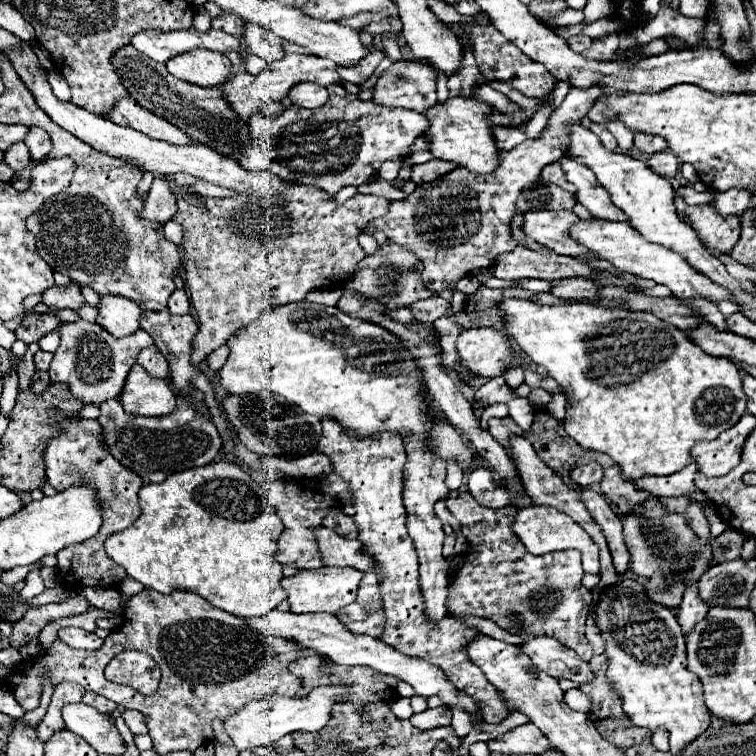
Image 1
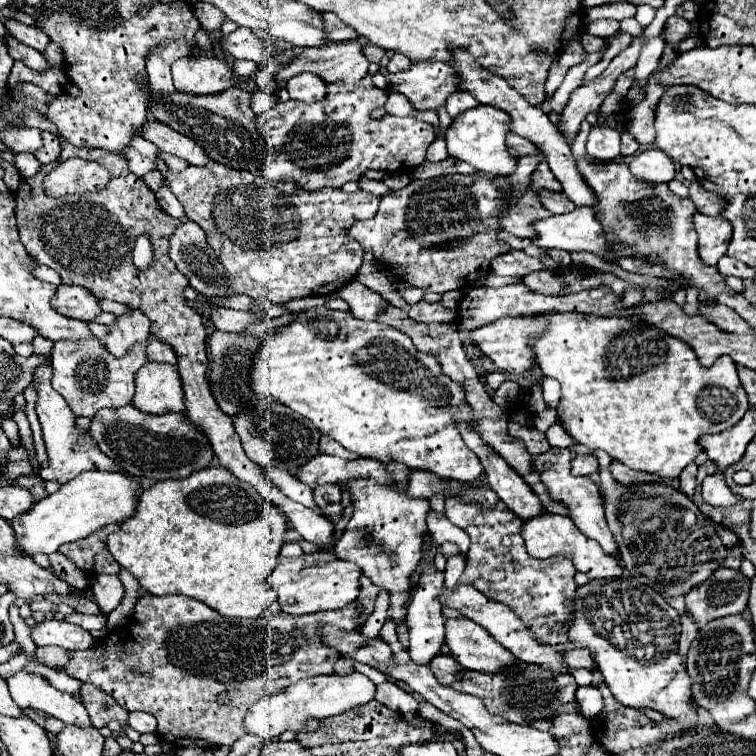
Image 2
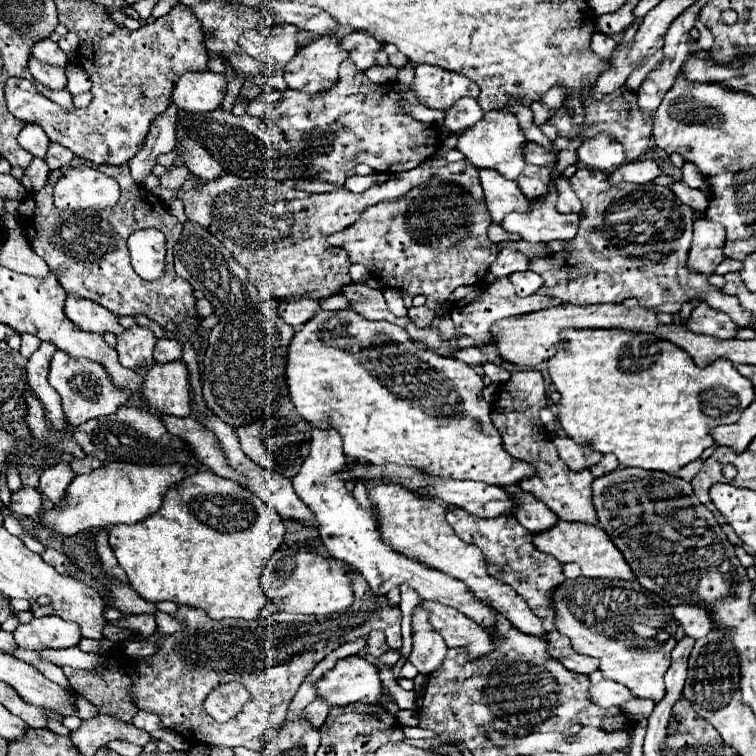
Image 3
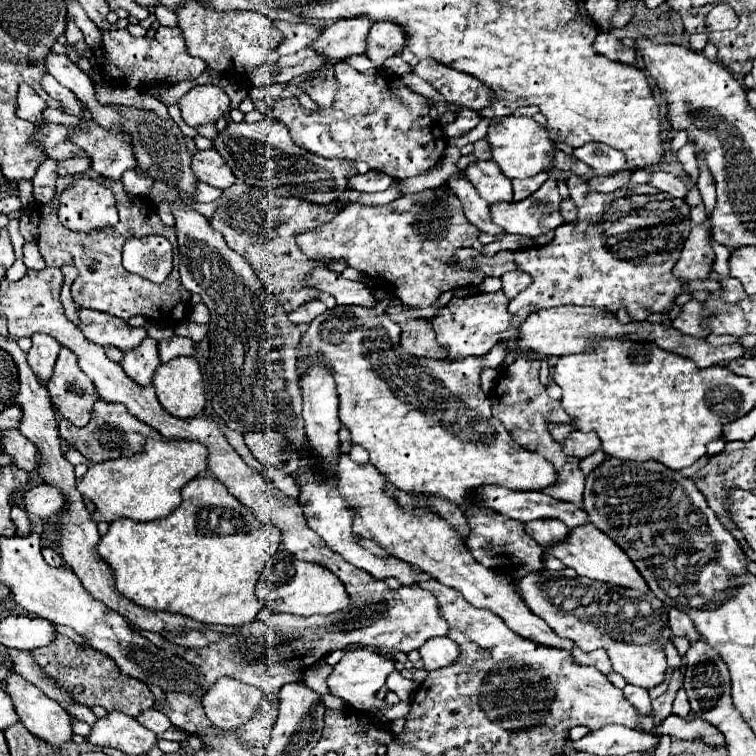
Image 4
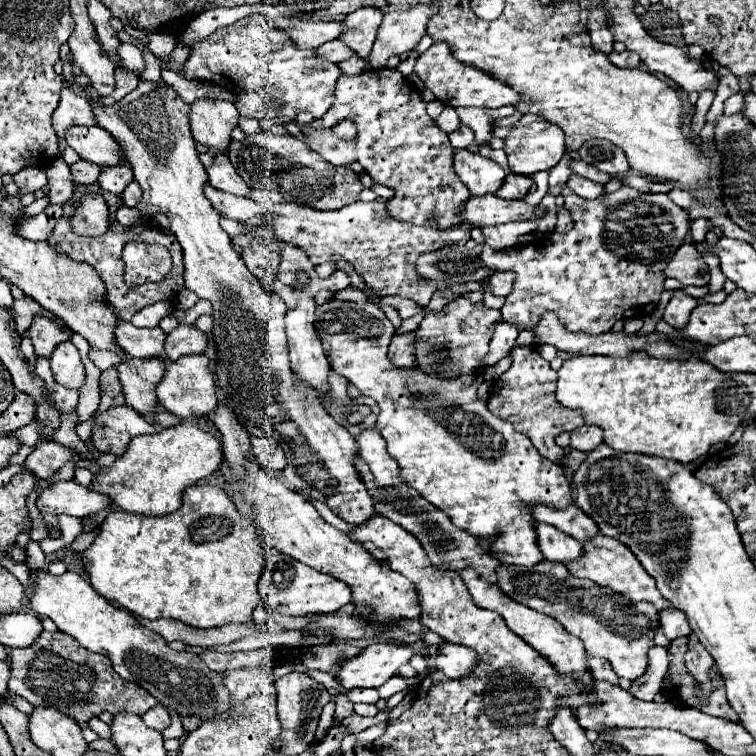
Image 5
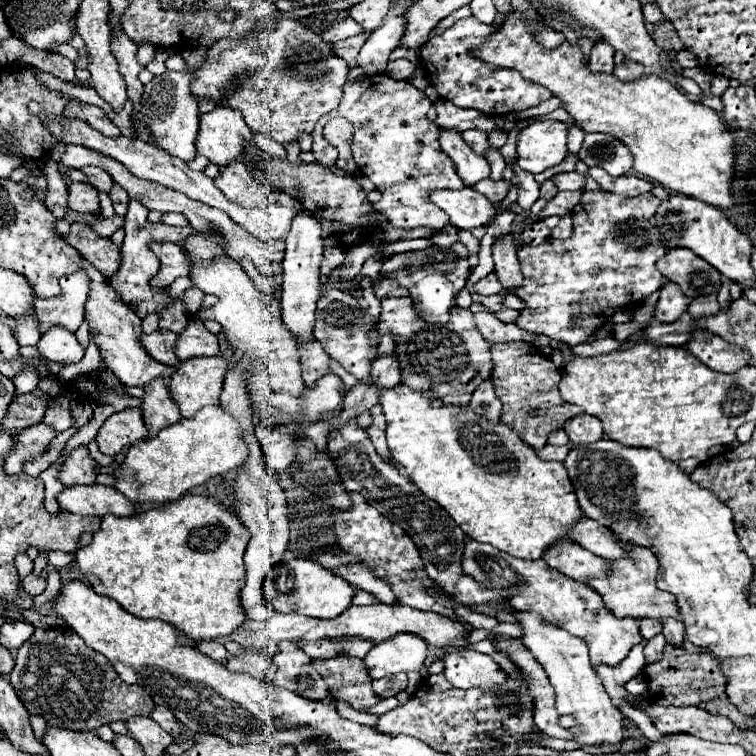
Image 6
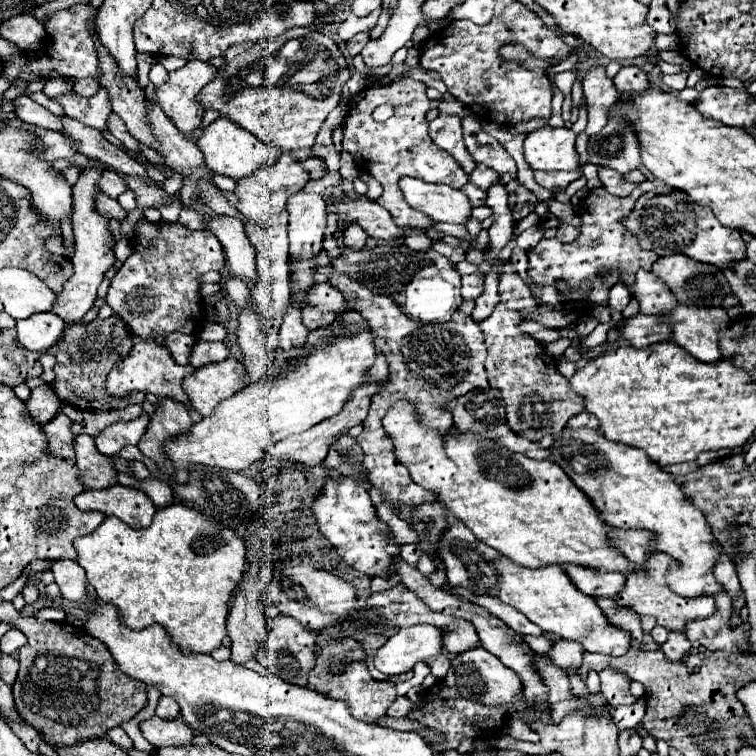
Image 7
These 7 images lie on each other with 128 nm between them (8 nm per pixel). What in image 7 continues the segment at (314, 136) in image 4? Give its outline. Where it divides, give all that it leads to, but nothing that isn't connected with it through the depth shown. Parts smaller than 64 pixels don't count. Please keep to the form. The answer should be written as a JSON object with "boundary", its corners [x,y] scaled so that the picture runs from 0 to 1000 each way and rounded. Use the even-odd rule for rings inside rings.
{"boundary":[[[534,103],[529,111],[487,116],[474,130],[481,130],[481,132],[471,143],[458,143],[460,153],[452,161],[455,198],[466,204],[474,225],[492,230],[508,246],[508,257],[497,267],[519,283],[524,296],[529,296],[532,302],[571,299],[574,294],[569,287],[542,275],[534,266],[532,254],[526,249],[526,238],[529,233],[545,233],[561,241],[593,243],[598,249],[611,249],[619,241],[619,230],[608,222],[608,217],[603,217],[603,212],[593,201],[582,198],[563,175],[563,148],[579,140],[579,132],[569,132],[563,127],[563,111],[550,108],[545,103]],[[503,138],[519,138],[521,143],[521,153],[513,156],[511,161],[492,159],[492,146]]]}

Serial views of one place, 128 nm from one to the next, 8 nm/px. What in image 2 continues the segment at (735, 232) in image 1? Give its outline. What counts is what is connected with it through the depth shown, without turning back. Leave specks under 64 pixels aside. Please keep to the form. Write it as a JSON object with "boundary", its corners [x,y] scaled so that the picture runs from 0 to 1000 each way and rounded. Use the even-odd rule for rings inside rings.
{"boundary":[[[918,283],[918,299],[923,307],[923,339],[931,349],[944,352],[960,336],[968,299],[952,286],[939,288],[931,283]]]}

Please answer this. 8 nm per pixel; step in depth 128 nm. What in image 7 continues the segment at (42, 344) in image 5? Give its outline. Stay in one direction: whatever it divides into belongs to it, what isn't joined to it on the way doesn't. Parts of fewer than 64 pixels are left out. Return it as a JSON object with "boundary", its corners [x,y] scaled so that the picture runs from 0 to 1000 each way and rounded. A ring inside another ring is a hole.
{"boundary":[[[130,220],[111,222],[103,233],[103,241],[95,249],[95,265],[98,265],[98,270],[95,270],[95,275],[98,275],[95,299],[98,299],[98,315],[101,315],[101,333],[98,333],[98,341],[95,341],[98,362],[85,376],[85,384],[77,392],[77,399],[74,399],[74,407],[71,407],[71,413],[79,421],[85,421],[87,426],[103,426],[122,407],[122,402],[127,397],[127,384],[130,384],[132,373],[138,370],[140,357],[146,352],[151,352],[151,347],[153,347],[153,339],[151,339],[151,331],[148,331],[151,312],[146,310],[146,288],[135,286],[127,278],[127,259],[132,254],[130,238],[135,235],[135,228],[138,225],[130,222]]]}

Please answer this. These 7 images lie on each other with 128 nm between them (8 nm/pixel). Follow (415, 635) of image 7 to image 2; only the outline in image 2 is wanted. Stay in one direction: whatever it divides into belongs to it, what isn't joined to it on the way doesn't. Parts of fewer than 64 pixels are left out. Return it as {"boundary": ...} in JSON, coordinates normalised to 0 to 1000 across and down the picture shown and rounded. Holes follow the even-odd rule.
{"boundary":[[[463,889],[455,894],[450,894],[450,892],[413,894],[413,897],[402,897],[392,905],[386,905],[384,910],[378,910],[370,918],[349,921],[339,934],[331,937],[331,942],[325,944],[323,960],[328,963],[331,971],[347,974],[349,979],[360,981],[378,966],[397,966],[405,950],[426,952],[426,950],[434,950],[442,944],[452,944],[471,934],[487,931],[489,926],[495,926],[495,918],[497,918],[497,905],[476,889]]]}

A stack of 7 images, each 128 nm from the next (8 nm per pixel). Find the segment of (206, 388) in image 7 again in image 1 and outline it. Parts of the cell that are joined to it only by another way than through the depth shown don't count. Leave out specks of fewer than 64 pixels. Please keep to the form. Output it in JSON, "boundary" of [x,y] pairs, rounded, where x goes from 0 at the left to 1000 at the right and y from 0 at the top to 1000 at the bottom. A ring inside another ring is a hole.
{"boundary":[[[185,481],[175,484],[159,532],[180,550],[217,550],[233,540],[233,519],[220,500],[201,500]]]}

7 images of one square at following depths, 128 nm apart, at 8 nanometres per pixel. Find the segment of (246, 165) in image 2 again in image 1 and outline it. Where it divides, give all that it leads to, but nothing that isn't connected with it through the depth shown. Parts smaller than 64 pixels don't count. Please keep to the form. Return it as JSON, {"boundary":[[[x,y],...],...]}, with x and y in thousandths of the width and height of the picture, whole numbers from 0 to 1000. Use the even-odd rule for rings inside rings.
{"boundary":[[[175,61],[159,63],[159,69],[153,69],[148,82],[153,85],[153,98],[159,101],[161,111],[169,116],[172,127],[180,135],[185,135],[185,140],[222,159],[225,164],[246,175],[254,185],[280,196],[291,206],[302,206],[310,212],[315,212],[317,204],[328,196],[328,185],[331,185],[328,161],[323,161],[307,146],[307,140],[302,138],[302,132],[291,119],[265,116],[265,114],[233,106],[214,85],[201,85],[201,79],[196,79],[193,74],[185,74],[185,69],[180,69],[180,63]]]}

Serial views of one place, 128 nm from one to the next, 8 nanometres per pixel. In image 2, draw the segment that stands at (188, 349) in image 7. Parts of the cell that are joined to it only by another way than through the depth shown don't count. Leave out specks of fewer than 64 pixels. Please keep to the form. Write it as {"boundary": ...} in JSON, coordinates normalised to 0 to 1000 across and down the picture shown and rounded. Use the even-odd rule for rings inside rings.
{"boundary":[[[77,378],[77,386],[69,394],[69,405],[82,418],[111,426],[124,426],[135,415],[127,392],[106,378]]]}

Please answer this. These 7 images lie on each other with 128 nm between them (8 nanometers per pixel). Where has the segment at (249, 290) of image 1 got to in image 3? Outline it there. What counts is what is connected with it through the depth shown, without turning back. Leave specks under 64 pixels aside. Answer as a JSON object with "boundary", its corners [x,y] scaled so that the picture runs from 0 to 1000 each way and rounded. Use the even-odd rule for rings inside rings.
{"boundary":[[[571,206],[571,212],[563,212],[540,228],[519,230],[513,241],[497,243],[479,257],[468,257],[458,249],[431,257],[410,257],[389,251],[386,241],[349,235],[325,238],[296,230],[291,238],[267,241],[265,251],[235,254],[233,259],[243,267],[246,286],[265,294],[288,317],[294,317],[315,349],[328,357],[328,368],[344,384],[347,397],[399,389],[418,381],[447,386],[450,378],[463,373],[463,344],[452,328],[431,323],[429,315],[471,294],[481,275],[508,265],[524,265],[553,243],[566,241],[574,233],[574,225],[587,222],[590,217],[593,214],[587,209]],[[225,220],[222,230],[212,233],[212,243],[214,247],[233,251],[238,246],[238,241],[246,238],[246,233],[251,233],[246,220],[238,220],[238,222],[235,220]]]}

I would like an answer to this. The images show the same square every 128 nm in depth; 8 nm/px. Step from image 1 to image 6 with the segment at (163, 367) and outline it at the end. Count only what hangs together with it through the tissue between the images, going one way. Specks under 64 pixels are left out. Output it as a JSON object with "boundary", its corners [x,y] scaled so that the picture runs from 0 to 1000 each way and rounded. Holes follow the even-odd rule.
{"boundary":[[[254,421],[249,434],[238,442],[238,452],[233,455],[233,471],[246,479],[251,474],[267,471],[288,471],[288,444],[275,439],[265,421]]]}

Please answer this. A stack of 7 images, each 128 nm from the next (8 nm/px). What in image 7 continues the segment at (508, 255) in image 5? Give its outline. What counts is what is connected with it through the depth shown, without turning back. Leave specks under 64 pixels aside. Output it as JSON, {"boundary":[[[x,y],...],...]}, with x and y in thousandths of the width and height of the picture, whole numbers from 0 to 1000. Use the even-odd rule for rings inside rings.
{"boundary":[[[788,249],[783,251],[772,267],[770,275],[765,275],[770,299],[767,299],[767,312],[754,320],[754,323],[743,323],[741,317],[730,315],[730,317],[714,317],[709,323],[709,328],[704,328],[698,333],[698,362],[709,376],[733,376],[735,368],[749,370],[757,381],[757,392],[762,397],[770,399],[770,405],[780,405],[780,402],[802,402],[804,399],[804,384],[817,373],[825,370],[831,378],[839,370],[839,362],[844,354],[860,357],[862,349],[868,347],[870,339],[862,339],[860,333],[852,333],[844,325],[844,317],[820,296],[820,291],[825,286],[831,286],[831,280],[839,275],[841,262],[849,257],[847,249],[839,249],[839,254],[828,262],[817,262],[810,259],[802,249]],[[794,357],[804,357],[807,365],[802,370],[791,368]],[[770,370],[780,370],[783,373],[783,386],[780,389],[770,389],[765,384],[765,376]]]}

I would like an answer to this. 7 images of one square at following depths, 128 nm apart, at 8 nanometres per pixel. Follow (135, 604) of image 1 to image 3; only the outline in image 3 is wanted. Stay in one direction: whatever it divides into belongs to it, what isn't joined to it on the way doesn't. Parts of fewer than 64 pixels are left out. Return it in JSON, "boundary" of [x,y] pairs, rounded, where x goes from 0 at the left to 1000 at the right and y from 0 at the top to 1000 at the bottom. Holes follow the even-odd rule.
{"boundary":[[[460,754],[458,759],[463,762],[468,796],[450,820],[421,820],[421,815],[378,810],[365,810],[354,820],[339,817],[331,823],[307,817],[280,820],[272,810],[238,802],[233,817],[249,831],[217,844],[206,865],[183,878],[185,894],[175,897],[183,937],[209,944],[217,963],[235,968],[251,984],[323,987],[344,995],[349,989],[349,968],[378,952],[384,926],[394,907],[434,862],[471,844],[484,844],[495,833],[511,839],[511,852],[519,860],[529,860],[532,854],[529,804],[516,802],[511,788],[495,786],[474,754]],[[304,899],[320,902],[331,913],[333,929],[323,934],[325,939],[320,939],[310,955],[288,958],[272,944],[267,929],[291,902]]]}

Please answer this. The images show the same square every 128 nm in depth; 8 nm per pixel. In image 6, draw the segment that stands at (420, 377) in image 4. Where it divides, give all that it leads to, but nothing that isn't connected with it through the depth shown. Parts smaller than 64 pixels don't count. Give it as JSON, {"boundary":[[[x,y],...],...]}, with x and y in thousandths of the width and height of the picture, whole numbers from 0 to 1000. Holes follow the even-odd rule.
{"boundary":[[[426,373],[426,392],[421,394],[421,407],[418,407],[418,429],[415,429],[415,447],[429,458],[434,471],[444,474],[463,495],[468,495],[474,503],[487,505],[489,503],[489,479],[497,474],[497,460],[492,458],[484,439],[495,434],[497,421],[489,418],[474,397],[452,386],[434,373]],[[635,410],[627,415],[630,423],[630,434],[635,437],[635,442],[643,450],[693,450],[693,452],[704,452],[712,460],[722,460],[728,458],[728,447],[720,442],[706,442],[706,439],[696,439],[690,434],[685,434],[683,429],[669,429],[661,426],[651,413],[646,410]],[[532,508],[503,519],[503,534],[511,550],[513,593],[524,614],[532,616],[553,648],[579,664],[624,714],[651,720],[680,738],[712,741],[733,717],[751,712],[754,701],[772,683],[746,614],[714,608],[669,561],[646,561],[619,537],[595,540],[577,526],[532,513]]]}

